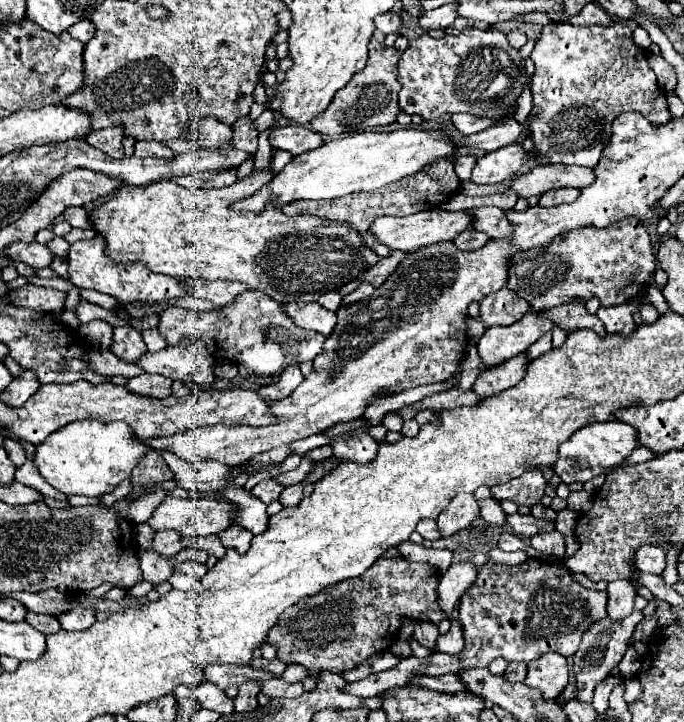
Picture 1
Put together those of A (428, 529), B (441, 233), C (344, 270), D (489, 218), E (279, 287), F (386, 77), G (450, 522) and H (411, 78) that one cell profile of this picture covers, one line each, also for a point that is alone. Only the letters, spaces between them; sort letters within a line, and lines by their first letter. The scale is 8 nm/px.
A
B
C E
D
F
G
H

